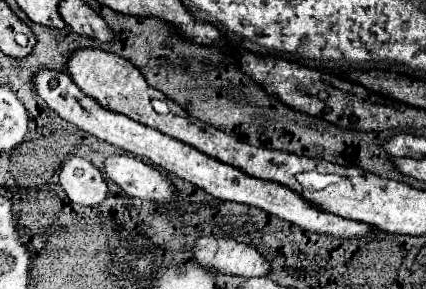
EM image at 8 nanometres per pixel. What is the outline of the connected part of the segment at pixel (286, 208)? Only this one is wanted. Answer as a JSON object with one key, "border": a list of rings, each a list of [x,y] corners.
{"border":[[[42,70],[36,72],[32,76],[32,92],[44,100],[48,104],[50,110],[54,110],[60,118],[64,118],[66,122],[74,124],[76,128],[108,142],[114,144],[134,156],[142,156],[148,158],[152,164],[164,168],[170,174],[176,174],[188,182],[192,182],[194,186],[206,190],[208,194],[212,194],[214,198],[220,200],[232,200],[232,202],[242,202],[242,204],[252,204],[260,210],[266,210],[268,214],[274,214],[278,218],[284,218],[296,226],[300,226],[306,232],[316,232],[316,234],[326,234],[332,238],[344,238],[344,240],[354,240],[354,238],[364,238],[364,236],[372,236],[376,232],[374,226],[368,226],[366,222],[358,222],[358,220],[346,220],[342,216],[334,216],[334,214],[326,214],[320,208],[314,208],[314,204],[306,204],[306,200],[302,200],[302,196],[298,196],[298,192],[290,192],[290,188],[282,186],[282,184],[274,184],[270,180],[258,180],[254,176],[246,176],[242,170],[228,166],[228,164],[220,164],[220,160],[208,158],[206,154],[198,152],[196,148],[170,138],[154,128],[142,126],[122,114],[116,114],[112,110],[102,108],[98,102],[94,102],[90,96],[82,94],[78,90],[78,86],[72,82],[72,78],[68,74],[62,72],[52,72],[52,70]]]}

